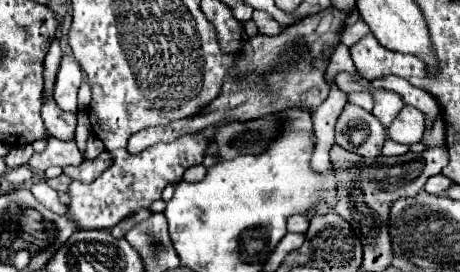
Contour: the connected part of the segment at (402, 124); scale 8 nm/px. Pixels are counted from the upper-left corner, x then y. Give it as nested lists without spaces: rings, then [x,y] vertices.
[[[404,106],[396,120],[392,122],[392,126],[388,128],[390,132],[390,138],[394,142],[400,142],[400,144],[416,144],[420,142],[422,134],[424,134],[424,114],[412,106]]]

